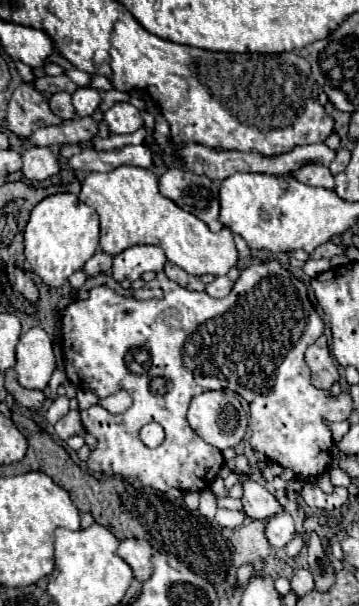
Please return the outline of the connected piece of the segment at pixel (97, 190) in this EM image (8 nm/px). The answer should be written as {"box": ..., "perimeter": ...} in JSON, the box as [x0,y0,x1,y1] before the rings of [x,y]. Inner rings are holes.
{"box":[80,165,238,275],"perimeter":[[[122,165],[110,173],[90,173],[80,191],[80,199],[94,207],[96,213],[100,215],[100,247],[106,249],[110,255],[118,255],[122,249],[128,249],[132,245],[158,245],[164,249],[168,261],[174,261],[182,269],[186,269],[192,275],[226,275],[236,263],[238,263],[238,251],[232,239],[230,229],[222,229],[218,233],[212,233],[204,221],[200,221],[196,215],[180,209],[174,201],[164,197],[158,189],[158,177],[150,169],[142,167],[132,167],[132,165]]]}

